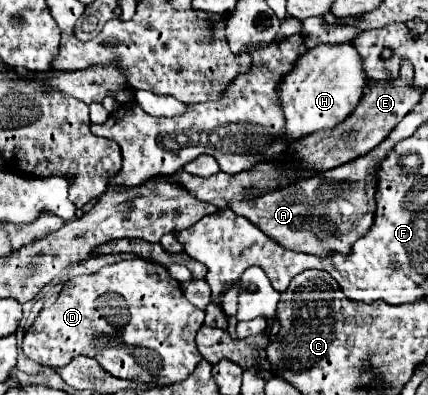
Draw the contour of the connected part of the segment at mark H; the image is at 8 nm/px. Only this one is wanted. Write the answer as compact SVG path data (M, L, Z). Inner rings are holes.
M353 42L317 44L313 50L307 50L275 88L277 102L285 114L283 138L293 142L317 130L335 128L357 108L367 86L369 78L363 68L363 58Z

